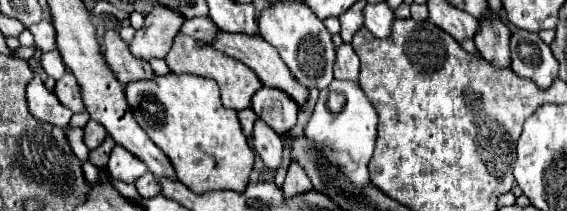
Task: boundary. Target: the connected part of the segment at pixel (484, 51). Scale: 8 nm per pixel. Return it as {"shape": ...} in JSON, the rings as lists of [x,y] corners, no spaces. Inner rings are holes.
{"shape":[[[492,17],[480,23],[474,43],[488,63],[496,67],[510,67],[510,35],[510,29],[498,17]]]}

